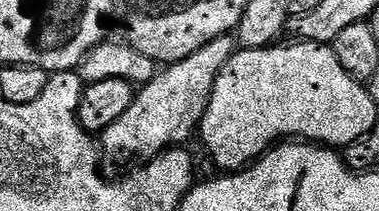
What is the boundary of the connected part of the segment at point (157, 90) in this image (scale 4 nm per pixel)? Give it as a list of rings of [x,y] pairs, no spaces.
[[[226,34],[207,42],[207,46],[195,50],[195,54],[183,58],[179,63],[158,71],[154,79],[134,95],[131,107],[123,113],[123,118],[119,118],[119,122],[111,122],[111,126],[107,126],[107,130],[100,133],[99,167],[102,173],[109,178],[121,178],[148,164],[168,148],[188,145],[188,140],[198,135],[201,119],[211,102],[211,90],[215,86],[215,80],[238,48],[236,39]]]

